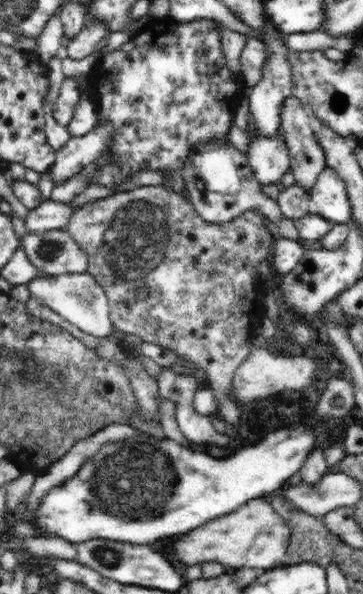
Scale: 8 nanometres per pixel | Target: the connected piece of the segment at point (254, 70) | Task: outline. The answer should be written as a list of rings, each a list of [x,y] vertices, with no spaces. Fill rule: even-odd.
[[[246,36],[245,48],[242,49],[239,57],[239,78],[246,81],[246,86],[250,89],[262,79],[262,66],[268,56],[269,51],[260,39]]]

